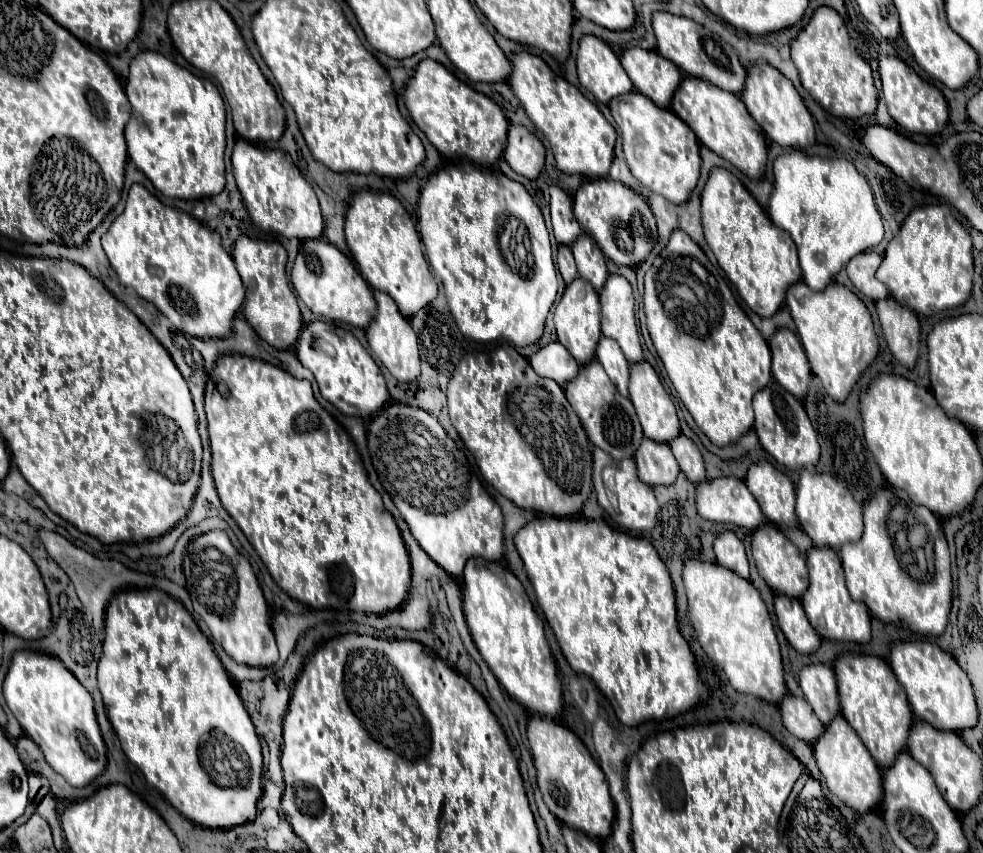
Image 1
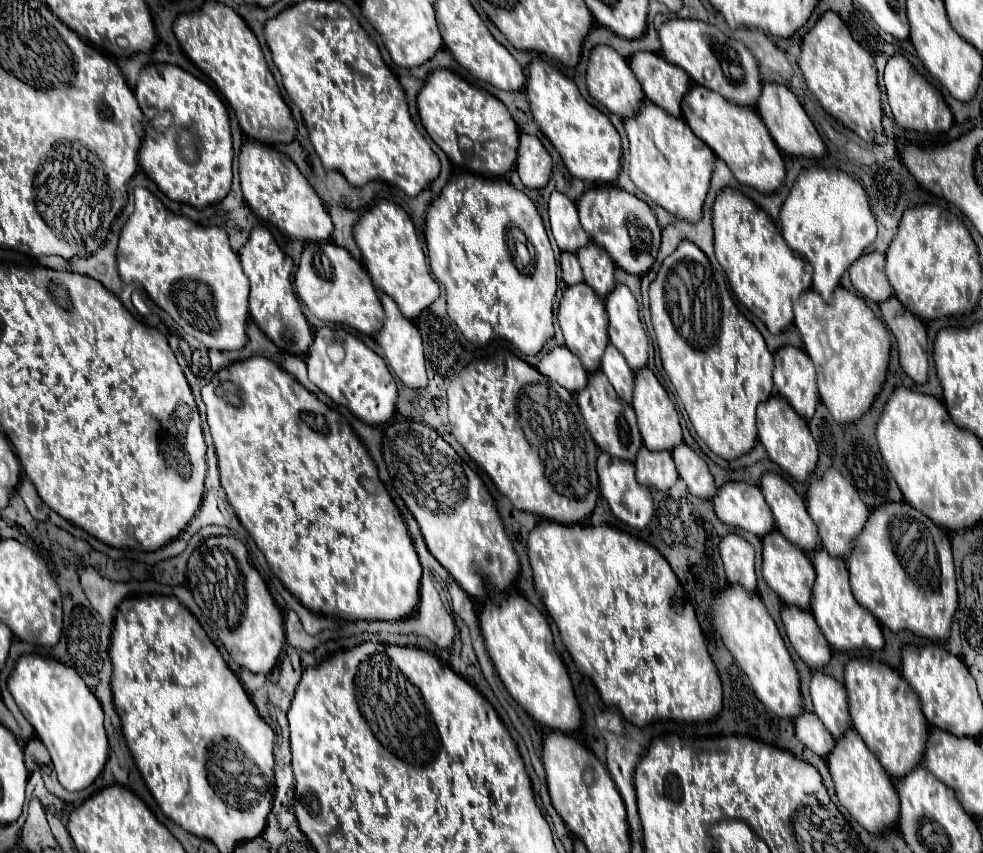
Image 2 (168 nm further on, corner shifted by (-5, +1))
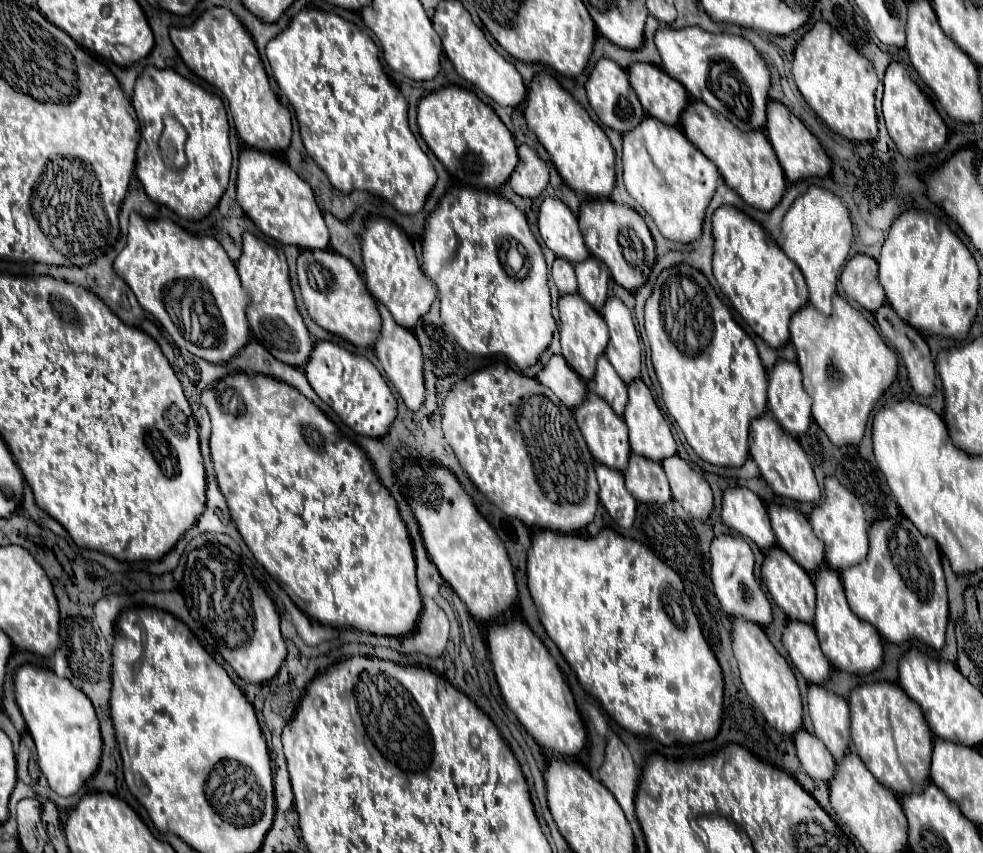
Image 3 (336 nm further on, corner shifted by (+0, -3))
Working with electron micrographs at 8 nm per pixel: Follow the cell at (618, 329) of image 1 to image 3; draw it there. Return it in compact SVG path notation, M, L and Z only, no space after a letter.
M609 297L601 315L609 325L609 345L605 355L619 377L625 383L631 383L641 371L641 343L635 331L633 315L623 301L617 301L617 297Z

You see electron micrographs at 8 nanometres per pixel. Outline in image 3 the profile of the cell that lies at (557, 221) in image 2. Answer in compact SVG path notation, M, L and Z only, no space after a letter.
M545 197L539 207L539 233L545 245L561 259L577 263L589 257L577 227L577 217L555 197Z

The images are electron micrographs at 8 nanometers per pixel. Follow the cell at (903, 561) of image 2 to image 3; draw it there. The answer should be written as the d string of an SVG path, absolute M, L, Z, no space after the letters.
M899 513L897 517L875 521L869 527L869 555L859 565L845 569L841 579L853 613L863 621L869 621L885 639L889 639L889 643L901 645L909 639L919 639L933 649L941 649L945 645L949 603L945 575L941 567L941 553L937 543L931 537L921 535L905 515Z

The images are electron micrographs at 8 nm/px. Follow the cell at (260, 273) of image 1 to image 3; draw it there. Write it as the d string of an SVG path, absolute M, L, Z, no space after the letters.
M245 233L243 235L243 255L237 261L237 271L243 283L243 289L251 297L247 305L247 321L249 327L255 335L255 339L279 361L301 367L307 363L313 341L309 337L309 331L303 323L301 313L297 311L291 281L289 281L289 271L287 271L287 261L281 251L265 243L263 239Z

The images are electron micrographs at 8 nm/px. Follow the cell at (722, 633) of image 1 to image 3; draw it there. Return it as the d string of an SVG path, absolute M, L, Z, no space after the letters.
M731 617L733 625L733 655L739 665L741 681L747 695L753 699L755 707L765 715L769 725L783 735L793 735L803 727L803 707L799 697L797 679L789 663L777 653L761 625L753 625L753 621L741 621L741 617Z

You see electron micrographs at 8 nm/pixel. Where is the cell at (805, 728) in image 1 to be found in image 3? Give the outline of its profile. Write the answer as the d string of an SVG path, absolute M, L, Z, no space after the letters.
M799 729L795 735L795 747L797 747L797 757L803 765L803 769L813 777L821 781L829 781L835 773L835 761L829 749L825 749L825 743L817 739L813 733Z

